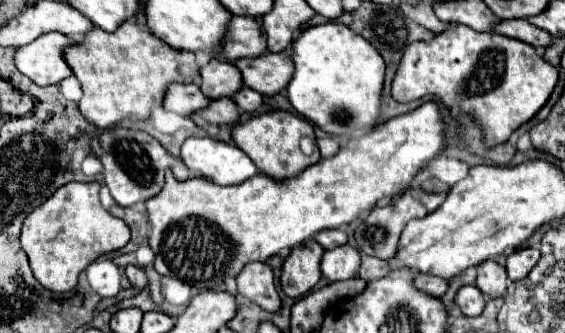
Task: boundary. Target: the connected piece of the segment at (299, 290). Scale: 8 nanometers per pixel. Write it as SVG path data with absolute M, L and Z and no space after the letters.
M315 240L305 242L305 246L297 246L297 250L291 250L281 268L281 290L287 296L301 298L315 288L315 284L321 280L319 262L323 252L323 246Z

